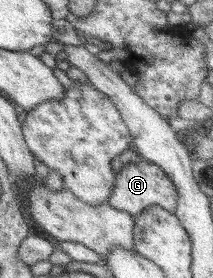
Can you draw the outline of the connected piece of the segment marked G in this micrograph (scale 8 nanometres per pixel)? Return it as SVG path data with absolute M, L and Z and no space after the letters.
M142 159L138 163L133 162L120 168L116 175L114 191L108 202L110 206L134 217L150 206L165 208L168 212L174 213L177 200L178 193L166 173L158 165Z

